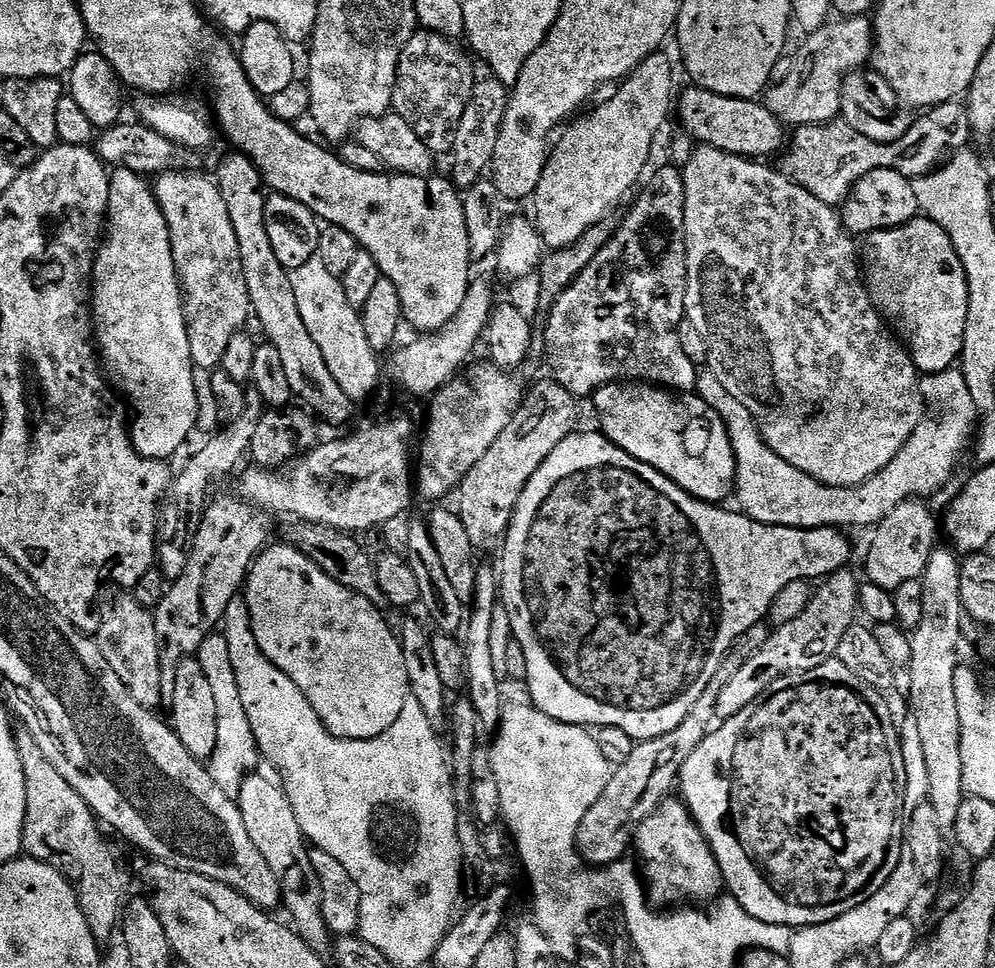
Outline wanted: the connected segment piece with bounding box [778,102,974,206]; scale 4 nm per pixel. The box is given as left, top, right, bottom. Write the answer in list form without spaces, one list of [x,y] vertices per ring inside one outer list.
[[[953,102],[950,104],[940,104],[937,108],[927,109],[927,111],[925,111],[923,114],[917,115],[920,117],[915,117],[915,119],[911,121],[909,128],[904,134],[902,134],[900,138],[898,138],[897,141],[890,142],[889,144],[887,144],[886,142],[871,141],[870,138],[866,138],[865,134],[860,134],[858,130],[854,130],[853,126],[846,124],[844,120],[840,118],[831,120],[831,122],[828,124],[799,125],[799,127],[797,127],[795,131],[793,131],[796,132],[793,134],[793,136],[791,133],[790,139],[786,144],[786,151],[779,157],[779,160],[781,160],[780,164],[778,163],[778,170],[788,180],[793,180],[793,182],[795,182],[798,186],[802,186],[807,192],[809,192],[810,194],[814,194],[814,198],[818,198],[822,202],[826,202],[827,204],[831,204],[833,206],[843,205],[844,201],[847,200],[848,196],[851,194],[852,187],[854,187],[854,185],[856,185],[856,183],[861,180],[866,174],[870,174],[874,170],[889,168],[890,170],[894,170],[898,174],[902,174],[903,176],[907,176],[909,178],[915,178],[917,176],[928,176],[930,173],[935,172],[941,164],[948,163],[948,161],[952,158],[953,152],[959,152],[969,147],[968,139],[970,139],[971,136],[974,136],[974,129],[972,126],[972,120],[968,117],[968,108],[964,106],[961,106],[961,108],[959,108],[960,106],[961,105],[959,103]]]

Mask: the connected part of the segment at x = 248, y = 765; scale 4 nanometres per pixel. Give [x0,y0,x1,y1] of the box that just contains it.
[198,634,262,798]

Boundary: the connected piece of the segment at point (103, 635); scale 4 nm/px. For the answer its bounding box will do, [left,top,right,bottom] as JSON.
[95,594,166,709]

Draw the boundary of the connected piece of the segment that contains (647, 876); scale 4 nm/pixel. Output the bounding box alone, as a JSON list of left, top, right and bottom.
[634,799,726,906]

